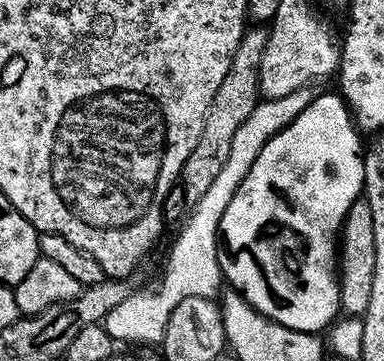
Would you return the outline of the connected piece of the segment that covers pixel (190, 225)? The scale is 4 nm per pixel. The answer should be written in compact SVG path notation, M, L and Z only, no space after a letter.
M307 88L288 92L288 96L279 98L267 98L259 101L258 107L236 128L236 136L232 140L232 152L228 152L228 160L224 160L224 168L220 168L220 176L212 180L212 188L202 194L199 202L193 203L190 219L186 222L186 227L178 234L178 239L174 242L174 247L170 250L170 259L166 262L166 271L162 274L162 283L158 290L138 290L135 289L122 303L116 304L112 312L108 312L104 323L108 336L114 338L115 343L122 342L154 342L161 343L168 316L180 304L180 300L189 298L209 298L213 299L219 293L223 285L222 269L218 263L218 225L224 216L224 208L228 208L228 200L236 192L236 188L244 180L244 176L252 168L256 156L260 156L260 148L268 144L276 132L280 132L316 96L313 89Z

